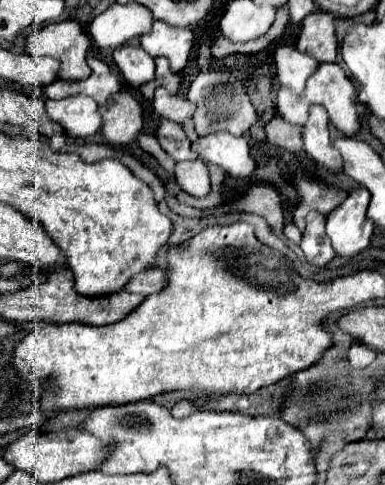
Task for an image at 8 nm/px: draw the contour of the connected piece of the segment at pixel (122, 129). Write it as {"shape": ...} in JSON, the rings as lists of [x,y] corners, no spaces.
{"shape":[[[118,91],[102,111],[102,133],[108,143],[124,145],[136,139],[142,129],[142,107],[128,93]]]}

